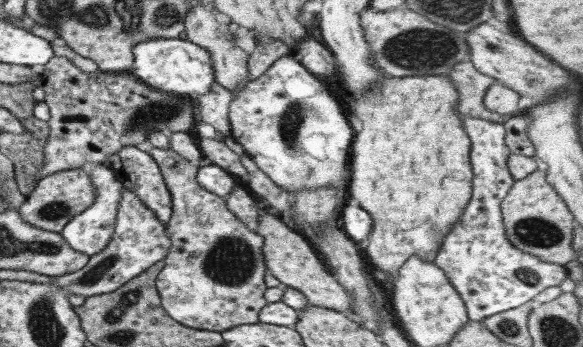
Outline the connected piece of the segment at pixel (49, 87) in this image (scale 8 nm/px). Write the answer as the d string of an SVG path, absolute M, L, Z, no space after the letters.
M54 56L46 65L40 76L39 86L44 90L45 103L51 112L49 121L49 138L45 142L44 166L39 174L34 177L34 182L39 182L49 174L61 170L81 168L85 162L104 163L109 156L122 150L125 146L146 146L147 133L159 130L170 136L172 132L194 131L194 117L199 113L197 99L192 100L177 94L165 93L154 90L138 78L130 74L108 74L108 72L82 72L70 60L62 56Z

